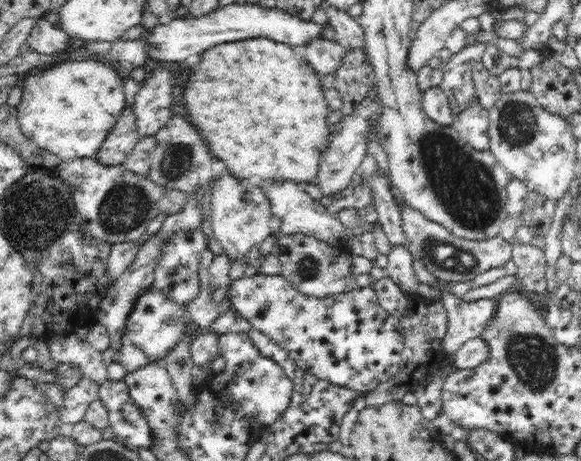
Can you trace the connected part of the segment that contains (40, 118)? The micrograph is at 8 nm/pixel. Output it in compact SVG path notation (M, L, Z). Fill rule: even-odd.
M91 58L62 61L35 75L26 73L19 85L22 95L16 116L22 134L36 148L56 154L62 162L94 157L126 106L122 75L109 62Z

